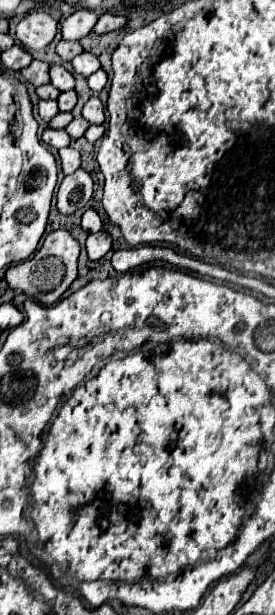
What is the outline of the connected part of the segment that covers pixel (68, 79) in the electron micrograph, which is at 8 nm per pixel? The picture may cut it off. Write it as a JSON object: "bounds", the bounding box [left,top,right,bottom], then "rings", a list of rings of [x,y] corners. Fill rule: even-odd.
{"bounds":[51,65,75,91],"rings":[[[51,65],[51,83],[59,89],[59,91],[69,91],[75,87],[75,79],[73,75],[61,67],[61,65]]]}

